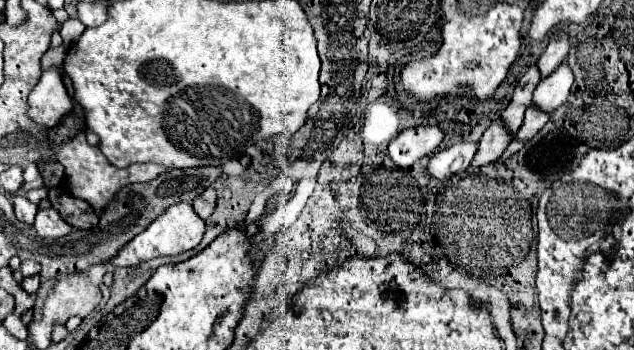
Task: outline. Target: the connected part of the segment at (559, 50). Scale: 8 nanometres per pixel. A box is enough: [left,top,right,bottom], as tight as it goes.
[538,32,570,78]

